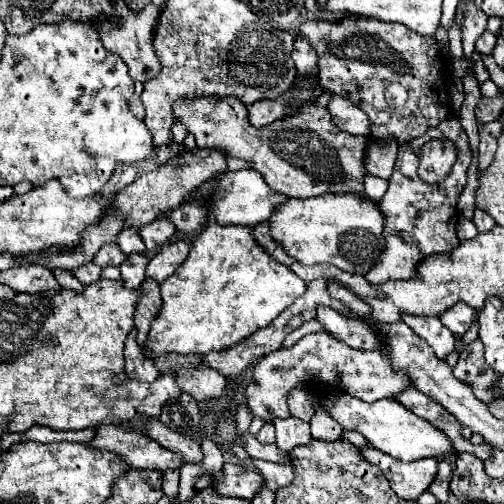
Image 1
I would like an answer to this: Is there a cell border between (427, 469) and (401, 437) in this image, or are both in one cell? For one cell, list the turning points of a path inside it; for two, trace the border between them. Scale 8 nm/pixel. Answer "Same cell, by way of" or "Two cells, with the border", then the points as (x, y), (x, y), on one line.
Two cells, with the border (371, 446), (398, 460), (403, 460), (405, 463), (421, 459), (440, 460)

